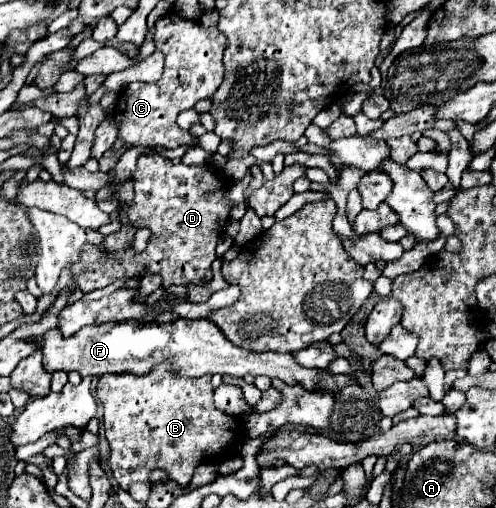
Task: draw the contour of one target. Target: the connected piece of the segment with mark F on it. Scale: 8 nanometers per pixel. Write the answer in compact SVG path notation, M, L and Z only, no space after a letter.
M176 319L172 323L104 323L100 327L84 327L72 337L64 339L58 329L50 329L42 337L30 337L30 341L38 343L44 355L44 369L48 373L54 371L78 371L82 377L100 377L104 373L134 373L146 375L156 365L170 361L170 369L174 375L182 377L200 377L200 375L266 375L270 379L280 379L288 385L300 383L306 389L314 389L316 385L324 385L328 393L340 391L350 379L346 375L328 375L326 371L304 369L300 367L290 353L252 353L232 345L222 331L208 319Z

